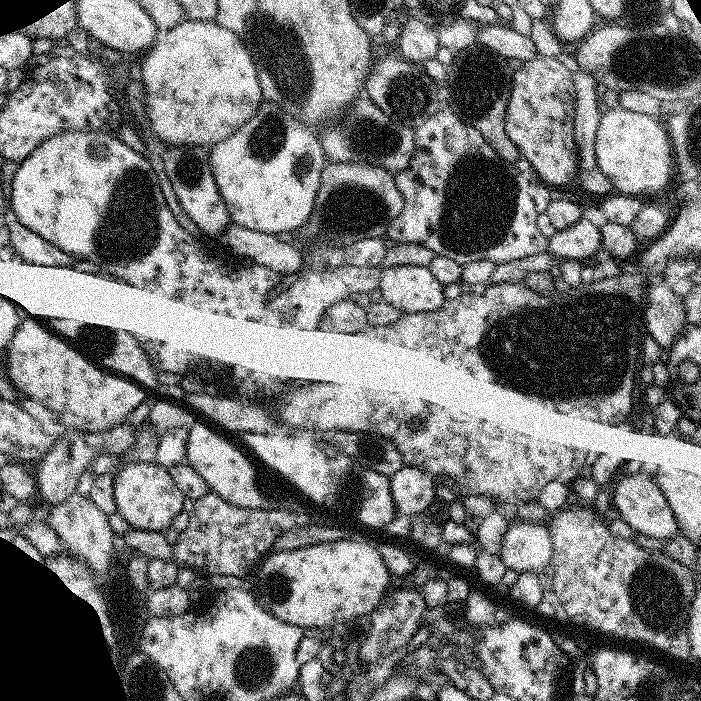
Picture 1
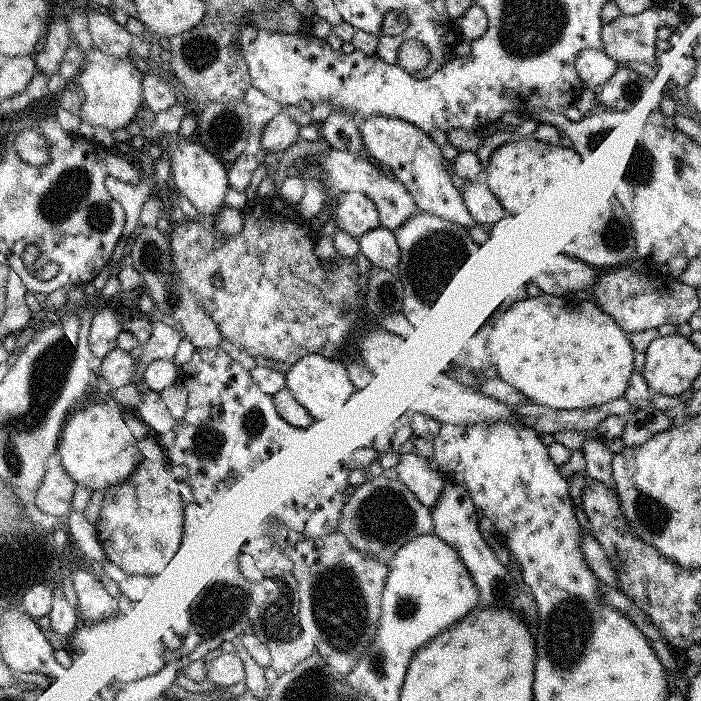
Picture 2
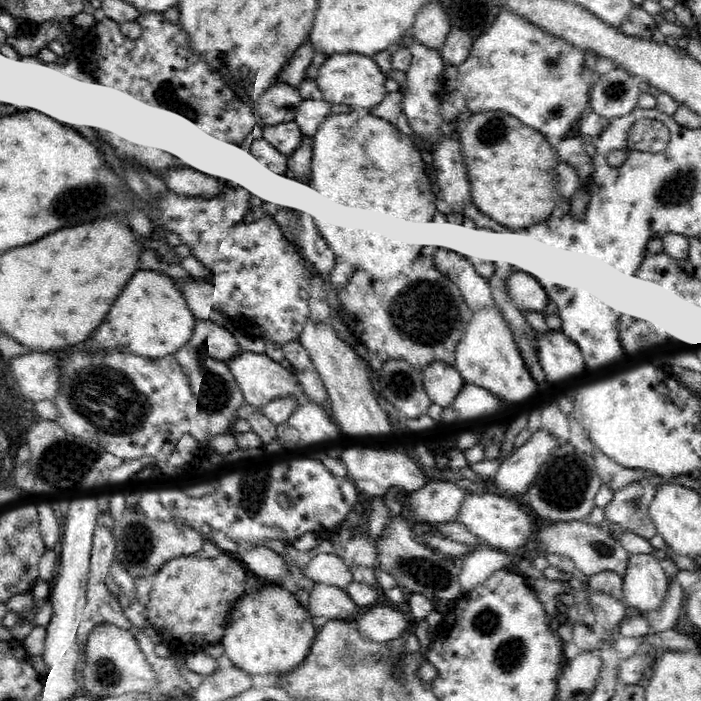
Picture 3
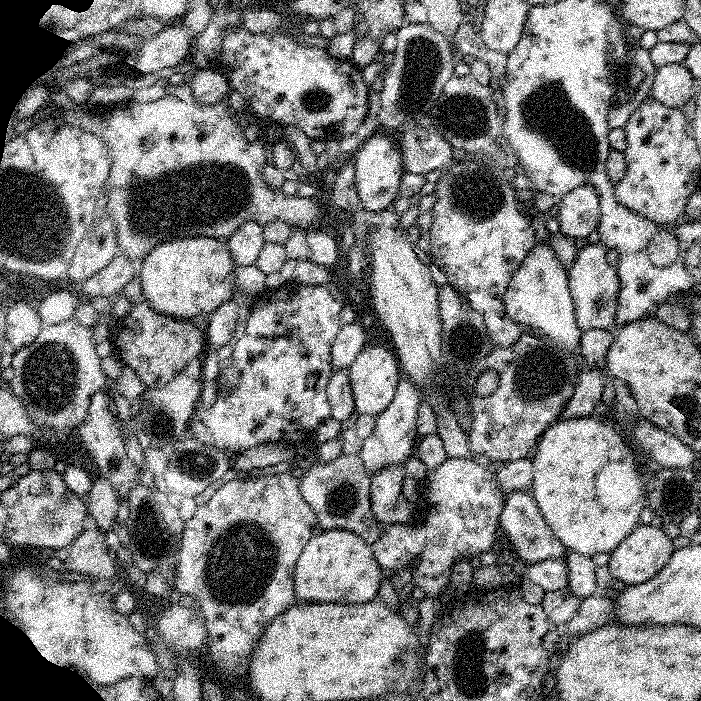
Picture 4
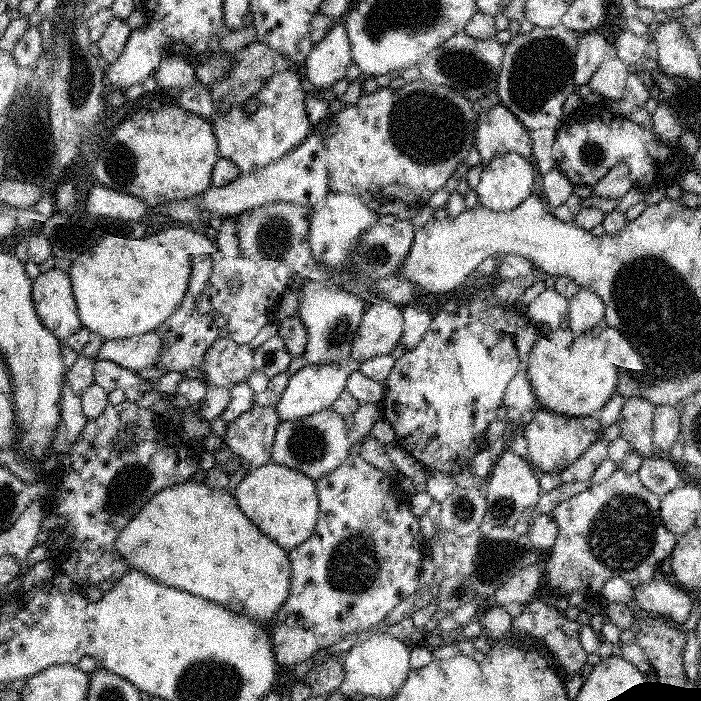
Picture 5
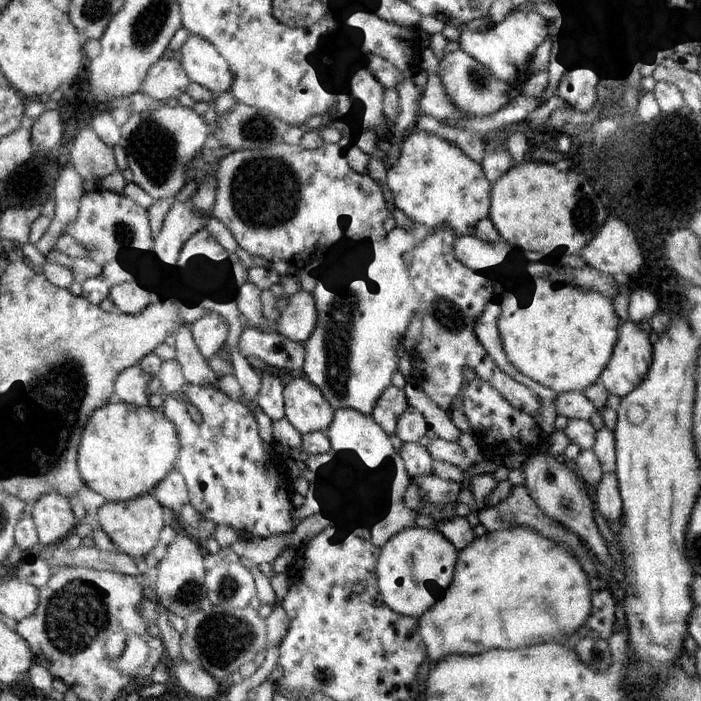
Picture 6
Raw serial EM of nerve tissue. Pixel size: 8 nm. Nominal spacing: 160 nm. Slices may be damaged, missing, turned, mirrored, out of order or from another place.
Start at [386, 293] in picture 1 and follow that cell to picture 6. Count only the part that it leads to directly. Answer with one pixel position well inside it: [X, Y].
[306, 409]

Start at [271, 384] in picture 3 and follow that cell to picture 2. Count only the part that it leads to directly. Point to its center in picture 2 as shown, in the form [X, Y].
[413, 472]

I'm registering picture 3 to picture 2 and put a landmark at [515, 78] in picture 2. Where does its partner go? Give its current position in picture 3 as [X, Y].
[630, 202]

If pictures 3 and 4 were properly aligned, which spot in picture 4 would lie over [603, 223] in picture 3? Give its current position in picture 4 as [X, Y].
[674, 266]

